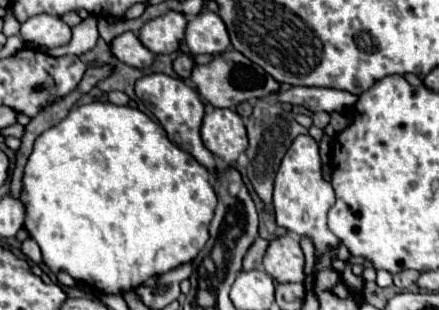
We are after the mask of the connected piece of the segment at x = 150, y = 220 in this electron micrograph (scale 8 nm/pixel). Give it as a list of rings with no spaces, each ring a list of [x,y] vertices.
[[[94,101],[88,105],[78,105],[72,107],[70,113],[54,127],[46,129],[44,133],[40,133],[34,141],[34,149],[26,161],[24,167],[24,175],[22,175],[22,195],[20,195],[24,207],[26,207],[26,219],[24,219],[24,229],[30,233],[30,237],[38,243],[40,251],[42,251],[42,261],[46,263],[46,267],[52,273],[60,273],[66,271],[68,275],[72,275],[76,281],[98,289],[102,293],[126,293],[126,291],[134,291],[138,289],[146,279],[154,277],[154,275],[162,275],[182,263],[188,263],[192,259],[196,259],[196,255],[204,249],[206,241],[208,241],[208,223],[212,221],[212,211],[216,207],[216,193],[210,185],[210,173],[184,149],[176,147],[164,127],[156,121],[152,121],[148,115],[144,115],[138,109],[132,107],[120,107],[114,103],[102,103],[102,101]]]

